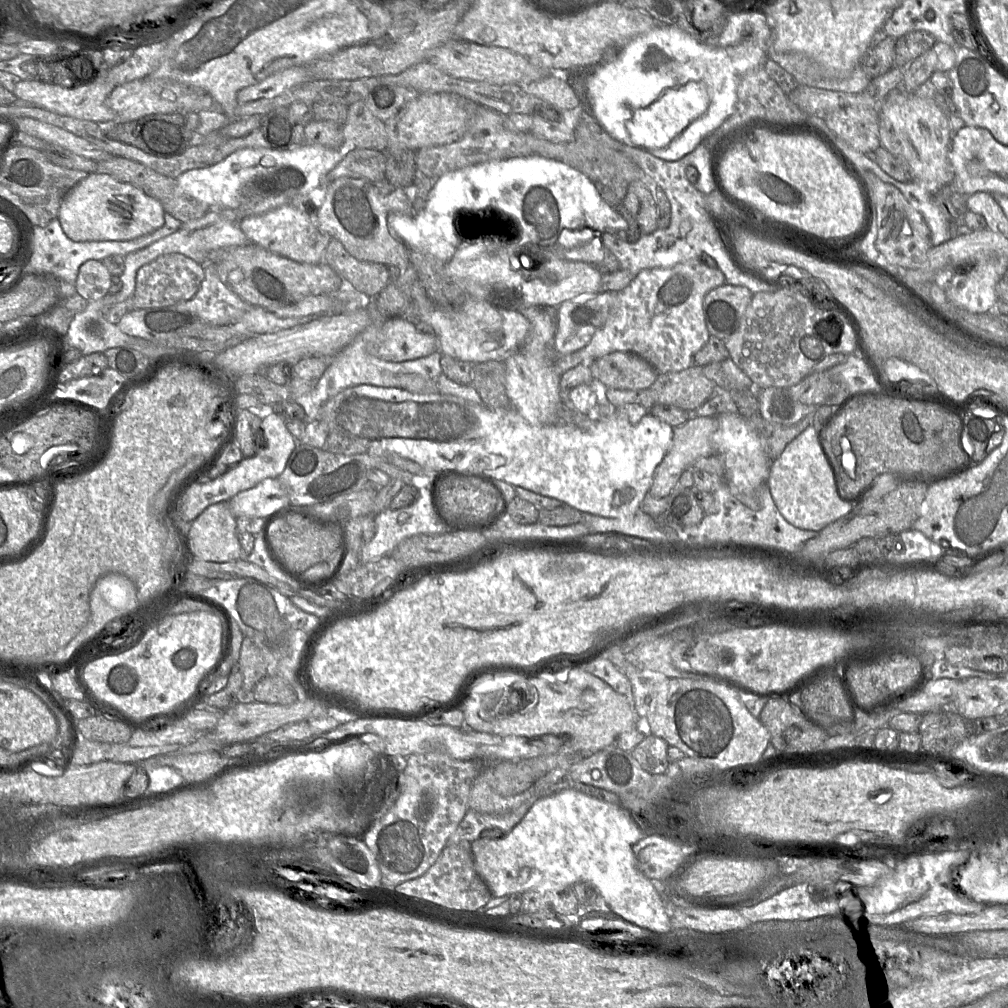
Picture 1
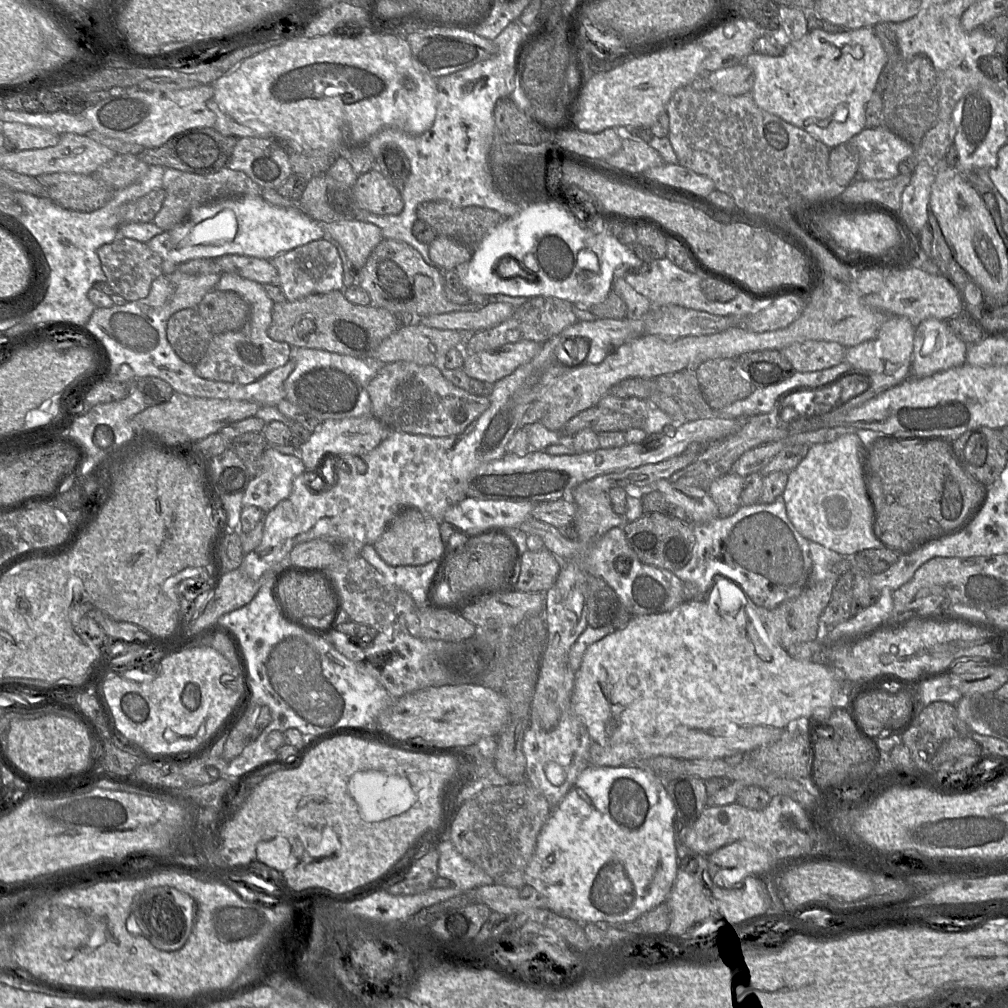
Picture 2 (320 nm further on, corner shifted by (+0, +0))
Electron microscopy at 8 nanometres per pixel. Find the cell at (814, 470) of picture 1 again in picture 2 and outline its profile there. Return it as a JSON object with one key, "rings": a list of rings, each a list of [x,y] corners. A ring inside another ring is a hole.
{"rings":[[[846,434],[832,442],[811,446],[798,466],[788,473],[782,495],[787,516],[799,533],[843,557],[851,557],[865,549],[884,547],[873,532],[874,508],[866,487],[869,470],[865,464],[865,456],[869,449],[870,446],[864,446],[856,434]]]}

